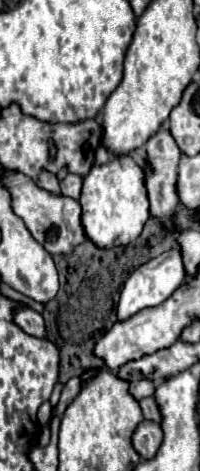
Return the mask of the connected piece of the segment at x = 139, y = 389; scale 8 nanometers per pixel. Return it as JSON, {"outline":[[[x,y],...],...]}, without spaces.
{"outline":[[[137,380],[137,382],[131,382],[129,384],[129,394],[135,398],[135,400],[141,400],[145,396],[151,396],[155,392],[155,386],[153,382],[149,380]]]}

